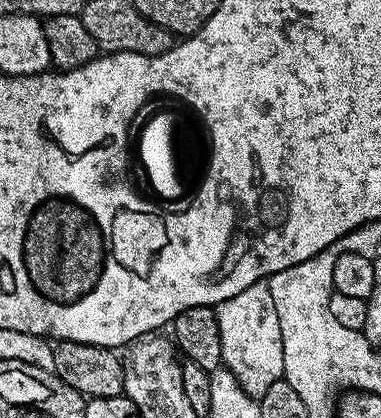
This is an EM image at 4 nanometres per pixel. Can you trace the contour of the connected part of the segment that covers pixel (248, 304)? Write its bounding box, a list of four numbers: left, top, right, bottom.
[215,281,284,399]

